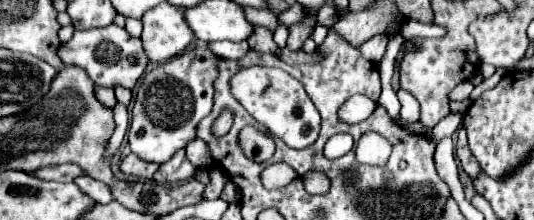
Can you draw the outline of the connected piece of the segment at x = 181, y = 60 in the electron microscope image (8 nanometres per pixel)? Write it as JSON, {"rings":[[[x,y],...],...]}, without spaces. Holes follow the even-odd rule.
{"rings":[[[204,48],[186,50],[182,56],[170,58],[156,66],[138,84],[138,96],[132,108],[132,122],[128,128],[128,144],[132,154],[142,160],[162,164],[174,156],[176,150],[184,148],[196,138],[198,122],[210,114],[214,80],[218,78],[214,54]],[[186,92],[188,92],[188,114],[186,114]]]}

